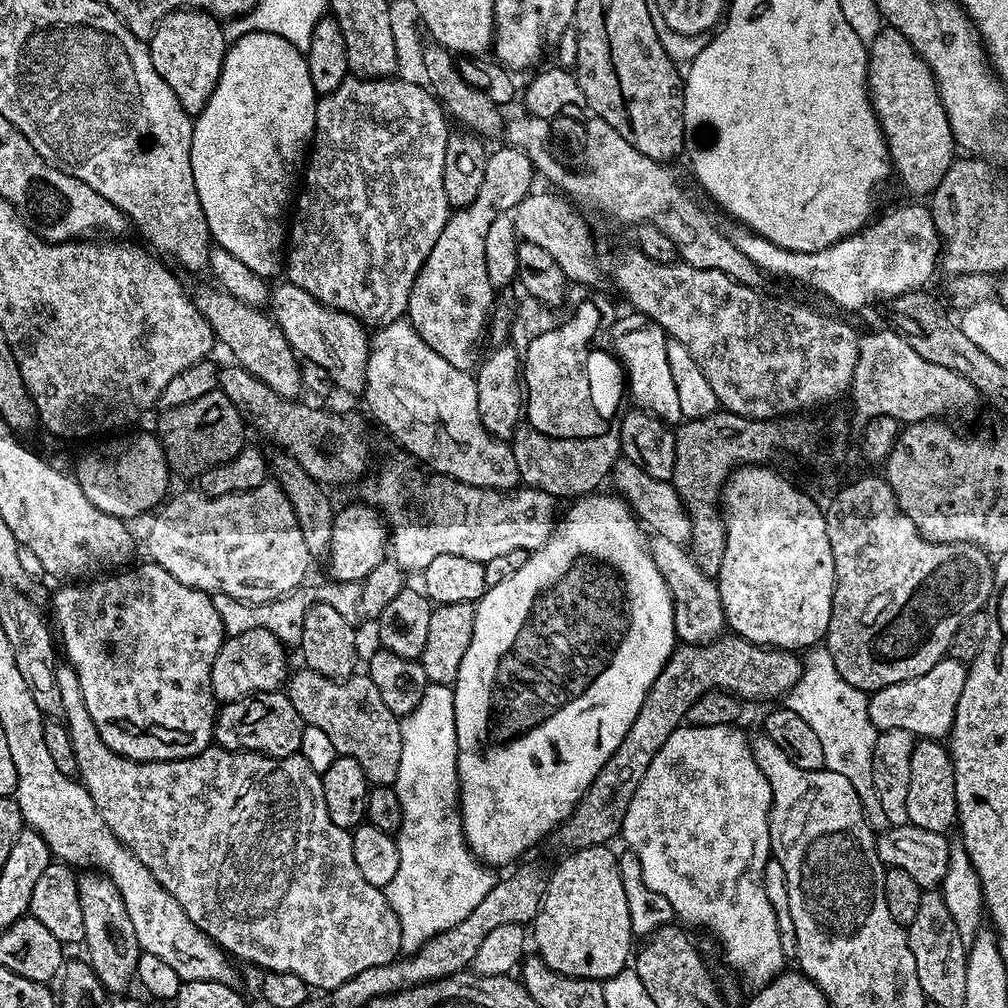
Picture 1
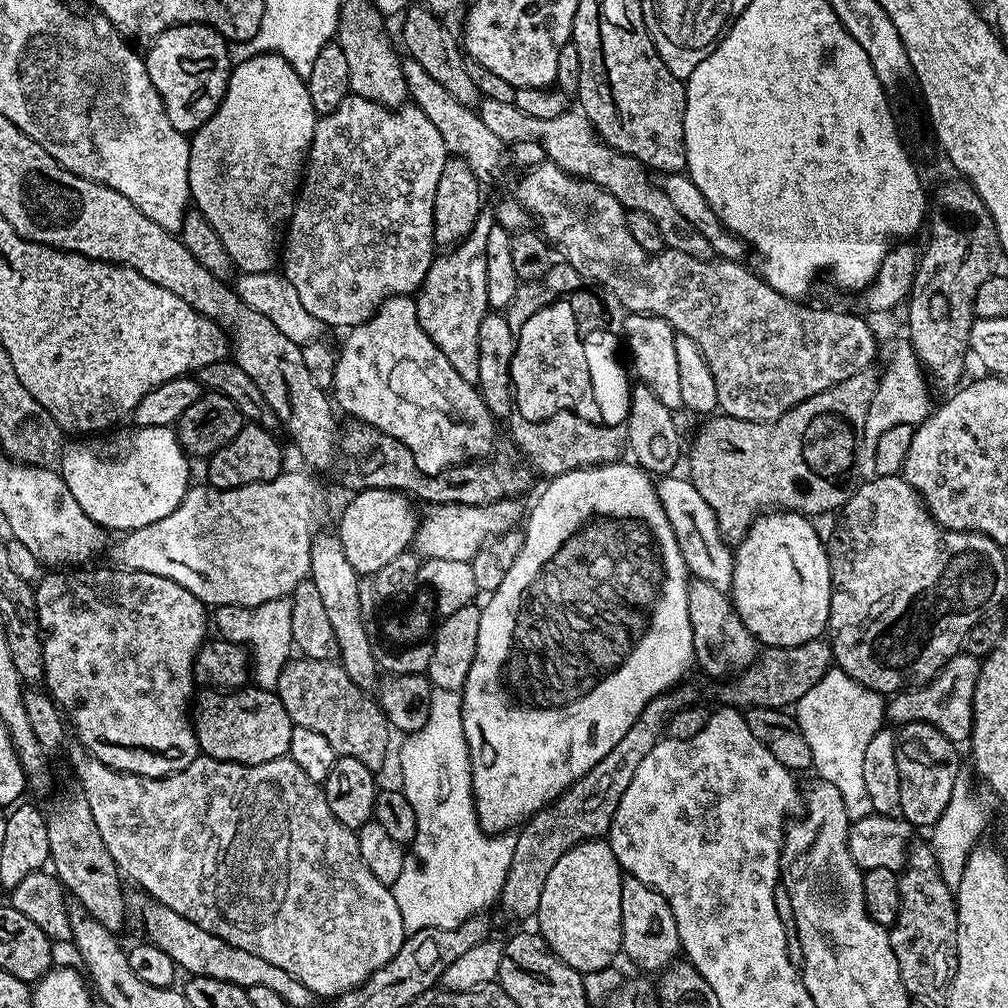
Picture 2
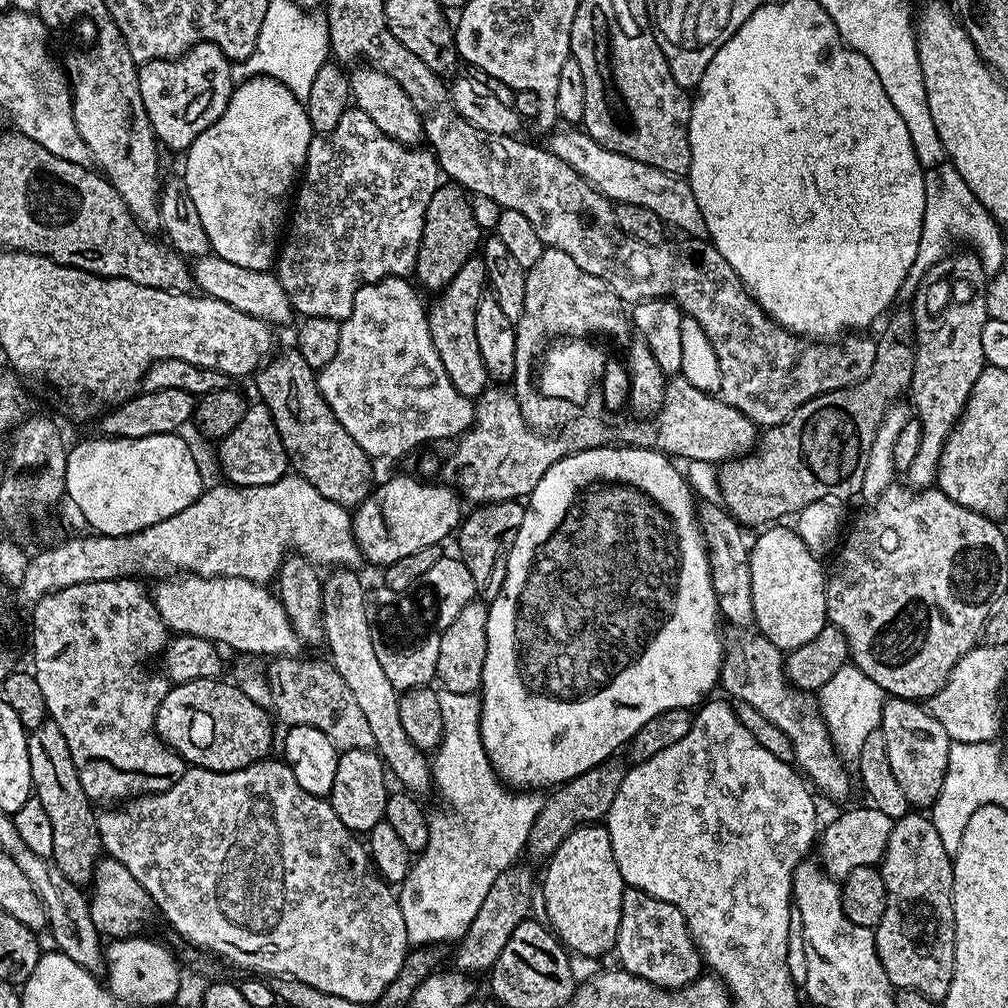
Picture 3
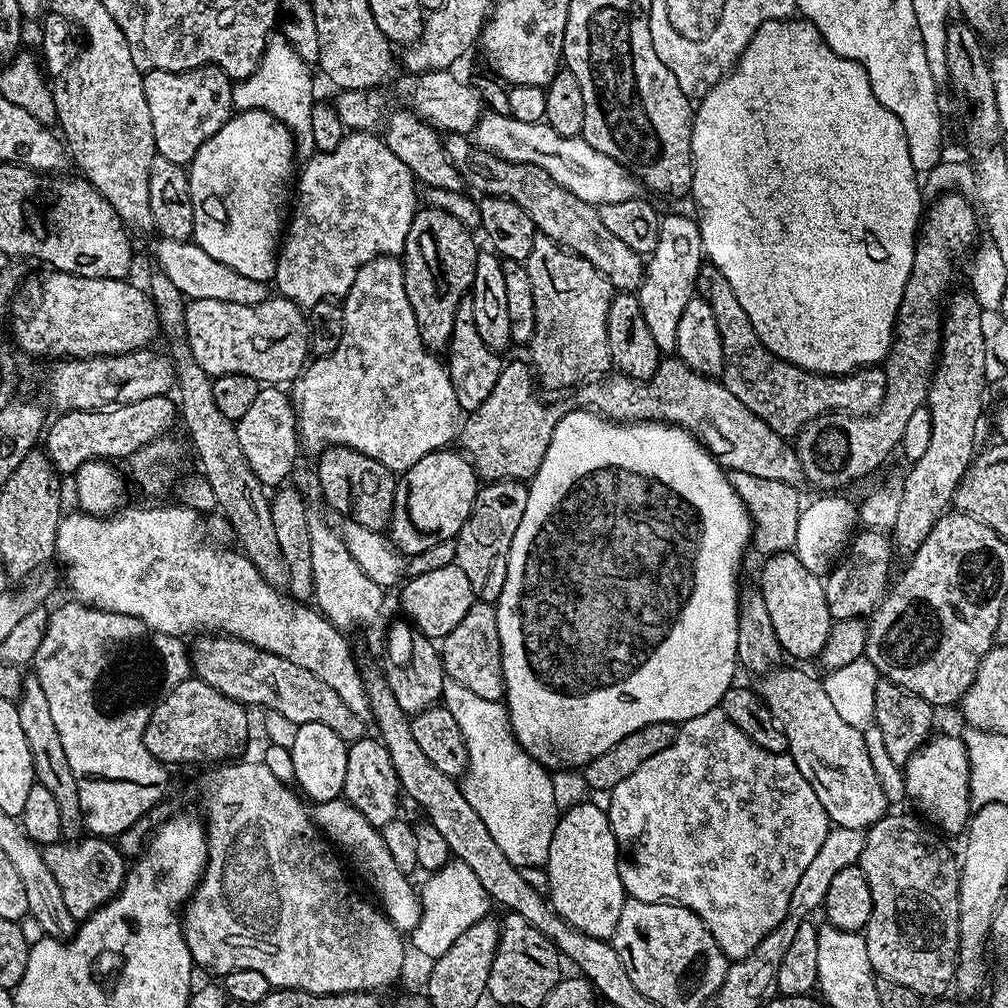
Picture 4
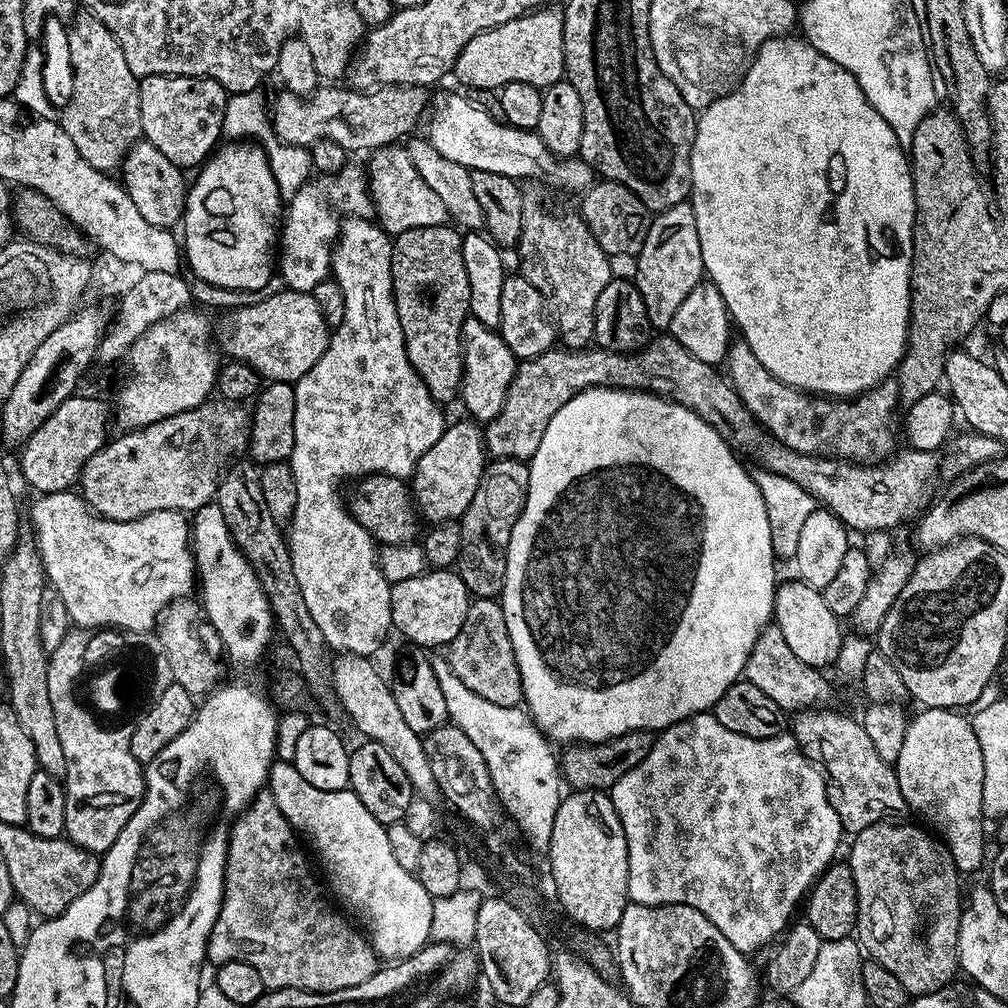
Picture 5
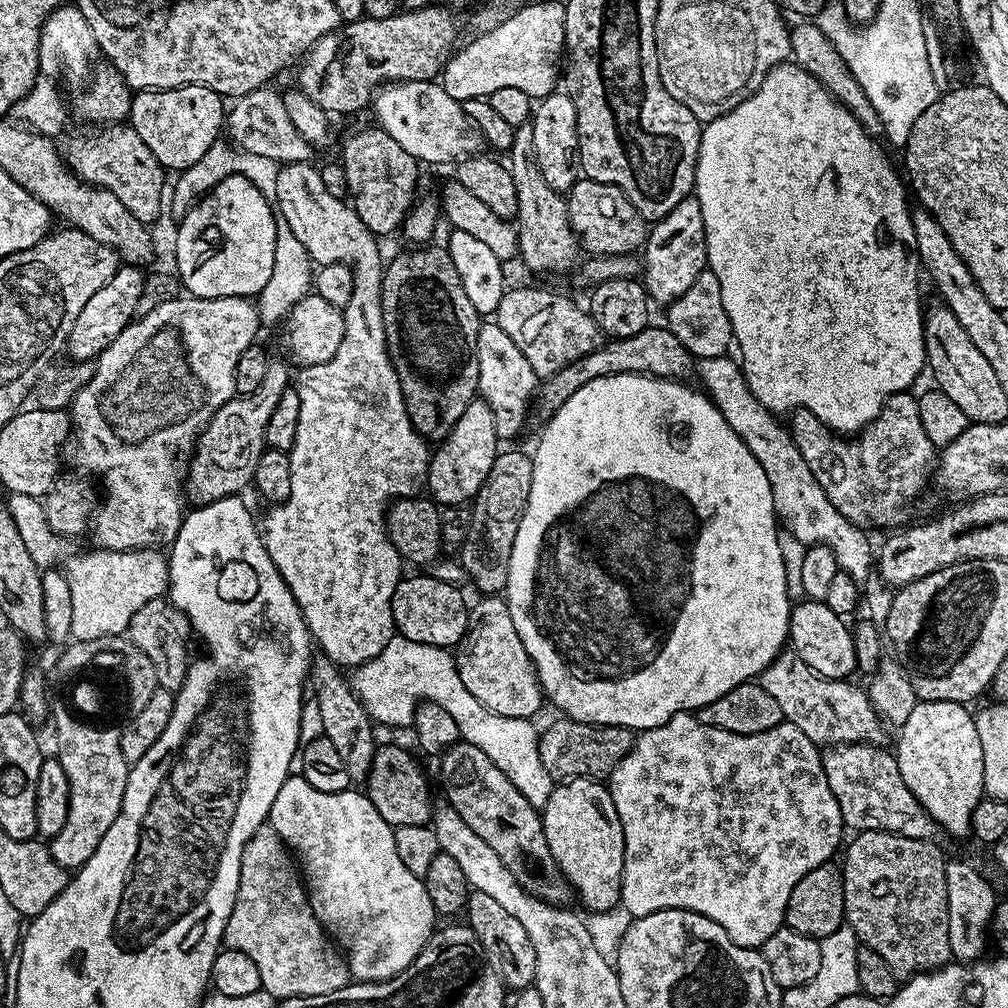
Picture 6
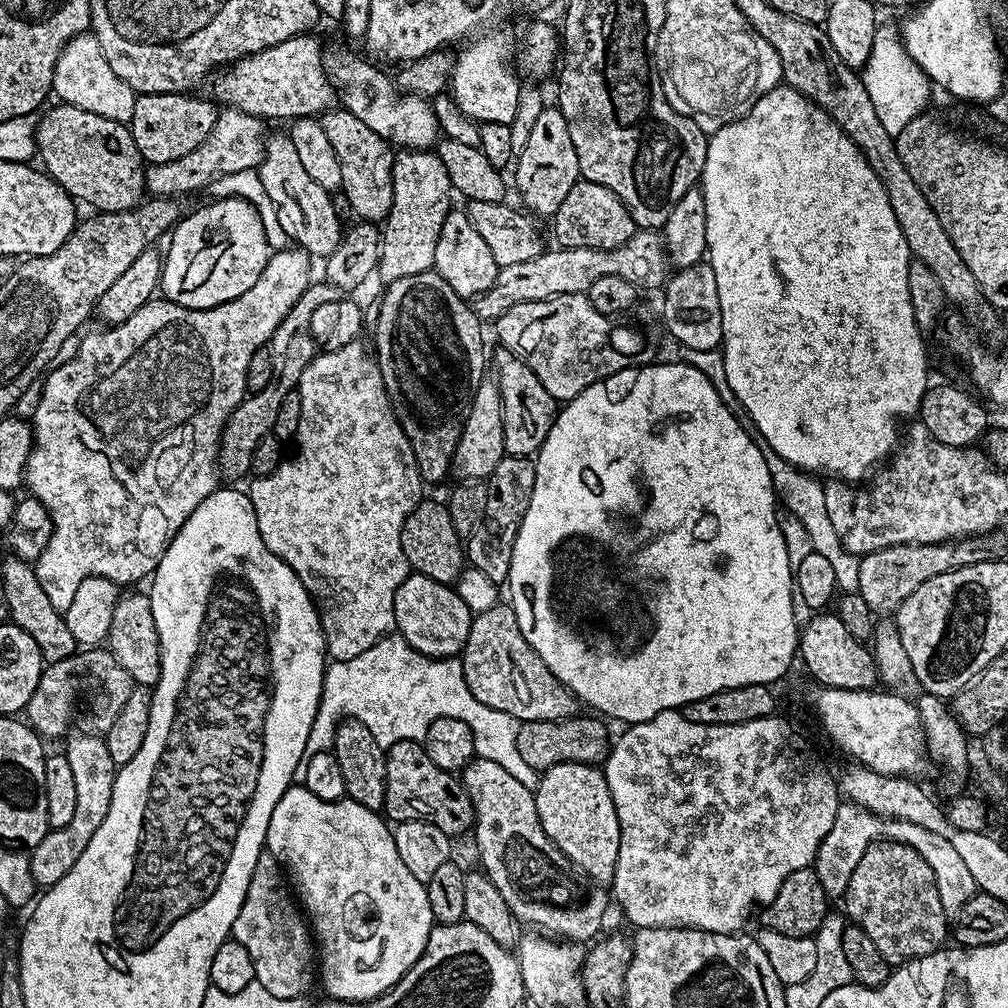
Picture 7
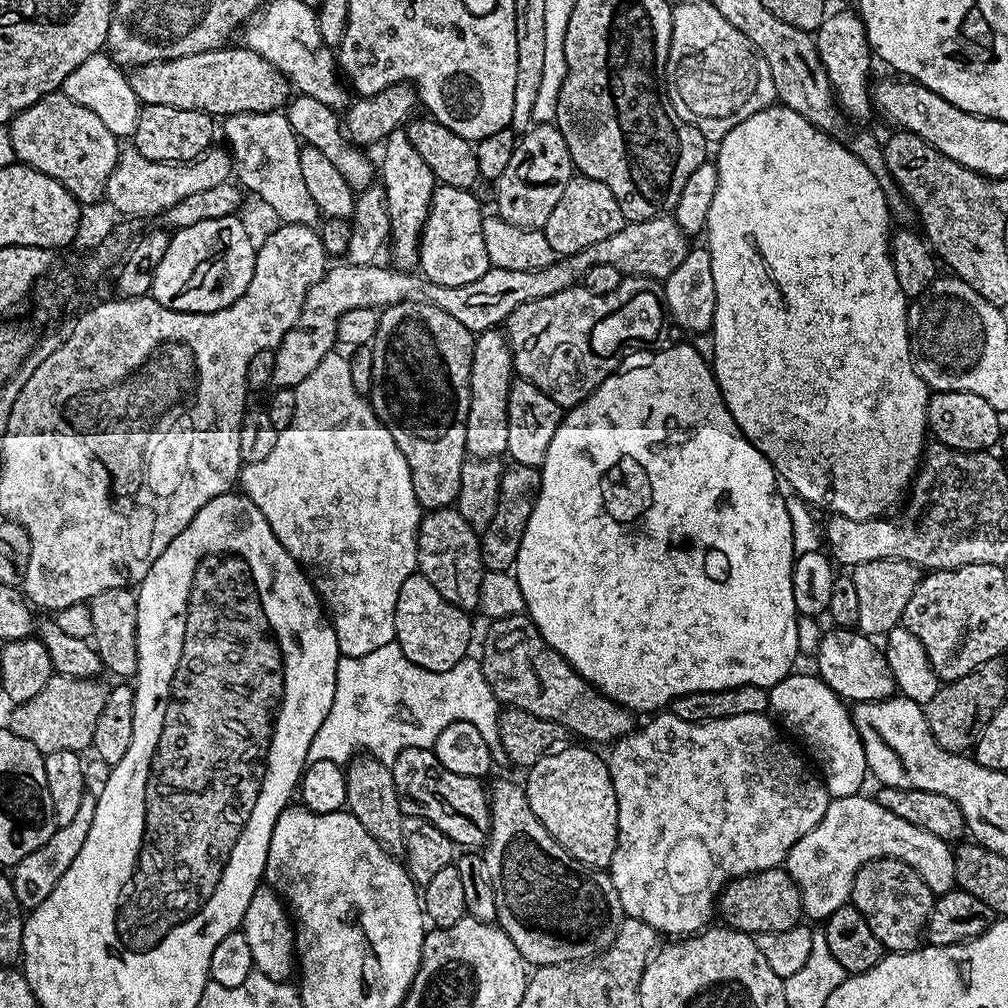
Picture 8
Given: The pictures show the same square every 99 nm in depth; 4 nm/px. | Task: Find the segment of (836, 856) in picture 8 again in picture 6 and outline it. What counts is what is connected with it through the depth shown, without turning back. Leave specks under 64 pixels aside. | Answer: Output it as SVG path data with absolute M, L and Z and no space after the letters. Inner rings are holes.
M949 859L946 863L946 906L950 918L950 950L960 962L976 962L990 948L992 912L998 903L998 895L992 884L972 864L964 860Z

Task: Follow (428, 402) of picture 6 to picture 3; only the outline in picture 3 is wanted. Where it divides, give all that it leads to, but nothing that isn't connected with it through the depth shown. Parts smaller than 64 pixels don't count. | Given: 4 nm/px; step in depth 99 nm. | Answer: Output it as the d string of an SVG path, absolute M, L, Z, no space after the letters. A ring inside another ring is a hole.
M441 183L430 198L430 206L426 206L424 225L422 226L422 242L418 246L416 271L414 280L421 289L429 288L432 294L439 293L466 266L468 260L477 255L482 244L482 231L472 213L472 201L469 193L459 184Z

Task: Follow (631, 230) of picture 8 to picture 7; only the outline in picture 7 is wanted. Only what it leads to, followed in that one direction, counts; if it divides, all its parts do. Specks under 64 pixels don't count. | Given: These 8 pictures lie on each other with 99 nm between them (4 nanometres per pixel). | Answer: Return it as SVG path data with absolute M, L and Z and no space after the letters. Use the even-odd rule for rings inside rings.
M638 230L622 246L614 246L610 250L601 248L561 248L553 247L553 252L541 250L537 256L527 262L518 262L515 266L500 269L498 278L494 278L494 286L485 292L479 292L471 301L473 311L482 322L494 322L510 306L518 306L522 302L542 302L546 298L554 298L562 294L588 293L590 286L598 282L598 278L626 278L637 290L644 288L665 287L669 279L670 261L668 247L664 245L664 237L656 230ZM327 282L309 283L308 288L294 302L294 306L282 318L278 330L274 330L270 347L274 358L274 378L270 378L270 386L266 390L245 395L244 401L230 414L228 421L224 423L224 433L220 435L220 450L218 453L218 472L225 481L240 482L244 475L252 472L254 462L254 450L258 450L258 442L262 442L264 436L271 433L274 426L274 418L278 418L278 410L282 406L282 398L286 394L297 391L300 387L302 370L310 366L310 362L318 355L318 345L316 339L312 337L310 330L310 318L322 302L330 302L337 299L338 293L331 284Z

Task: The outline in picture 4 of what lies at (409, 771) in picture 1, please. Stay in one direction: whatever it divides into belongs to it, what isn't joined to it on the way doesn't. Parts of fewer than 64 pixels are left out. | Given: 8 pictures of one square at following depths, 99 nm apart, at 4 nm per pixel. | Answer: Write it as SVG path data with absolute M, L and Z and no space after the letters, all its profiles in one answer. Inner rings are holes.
M444 681L443 703L454 714L458 730L462 730L468 744L468 785L463 785L466 802L474 808L478 818L486 822L490 838L498 842L498 850L510 858L515 868L529 870L547 865L550 842L558 819L556 788L549 769L529 756L512 734L508 709L499 700L478 698L474 690L466 690L458 682ZM455 858L425 880L428 881L425 882L424 889L421 887L418 892L420 921L410 933L410 944L427 958L435 958L446 954L446 950L450 950L450 946L454 946L454 942L458 942L458 938L466 934L470 926L474 926L474 922L489 915L490 901L486 890L482 890L482 882L474 878L474 870Z

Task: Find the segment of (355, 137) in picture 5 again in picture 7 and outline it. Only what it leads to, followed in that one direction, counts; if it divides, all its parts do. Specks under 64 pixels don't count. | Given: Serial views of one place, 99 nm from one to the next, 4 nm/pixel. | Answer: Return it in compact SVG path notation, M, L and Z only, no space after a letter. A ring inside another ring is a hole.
M225 107L223 110L217 111L216 121L210 130L210 134L206 134L206 138L202 138L202 142L194 150L190 150L190 154L182 154L182 158L178 158L174 162L162 162L161 164L148 164L144 169L144 186L145 189L153 197L156 198L172 198L176 192L196 192L207 189L208 185L222 174L234 174L238 170L246 170L247 168L255 169L260 161L264 159L264 150L266 147L266 135L264 136L265 121L259 116L251 116L237 108Z

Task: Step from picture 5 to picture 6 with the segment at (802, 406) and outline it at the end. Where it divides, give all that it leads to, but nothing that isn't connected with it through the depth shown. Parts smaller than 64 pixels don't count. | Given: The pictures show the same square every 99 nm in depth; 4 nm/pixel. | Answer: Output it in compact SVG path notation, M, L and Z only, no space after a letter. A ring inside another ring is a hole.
M911 391L890 394L890 398L886 398L882 406L880 415L860 429L858 435L852 439L833 432L810 410L797 408L791 413L790 433L794 446L802 454L803 461L818 480L818 485L825 491L826 498L834 504L835 510L863 530L888 527L891 529L893 526L901 525L908 514L908 507L919 498L924 483L927 480L929 483L938 452L930 442L930 438L926 438L926 429L922 427L920 417L920 402L912 395Z

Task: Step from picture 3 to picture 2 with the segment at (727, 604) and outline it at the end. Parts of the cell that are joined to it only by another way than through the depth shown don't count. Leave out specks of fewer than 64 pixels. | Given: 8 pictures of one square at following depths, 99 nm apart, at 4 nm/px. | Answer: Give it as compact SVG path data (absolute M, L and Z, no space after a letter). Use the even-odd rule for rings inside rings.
M664 474L655 481L656 493L662 502L662 510L666 510L666 518L678 538L678 546L686 562L689 573L695 579L710 582L714 590L731 593L734 582L733 549L727 548L725 537L720 534L720 527L714 518L714 510L706 506L706 498L698 494L691 479L680 477L680 474Z

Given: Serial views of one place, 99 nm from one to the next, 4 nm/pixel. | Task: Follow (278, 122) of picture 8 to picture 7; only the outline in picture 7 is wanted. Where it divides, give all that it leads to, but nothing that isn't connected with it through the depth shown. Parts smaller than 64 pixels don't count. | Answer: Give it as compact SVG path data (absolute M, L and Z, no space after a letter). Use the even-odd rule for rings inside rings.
M291 135L276 136L273 140L271 137L267 141L258 171L270 202L274 202L278 210L278 222L282 222L282 230L289 241L295 242L313 257L327 258L340 245L342 219L334 212L330 193L318 186L318 182L314 182L306 170L302 170L302 162L298 162L298 150L294 150Z

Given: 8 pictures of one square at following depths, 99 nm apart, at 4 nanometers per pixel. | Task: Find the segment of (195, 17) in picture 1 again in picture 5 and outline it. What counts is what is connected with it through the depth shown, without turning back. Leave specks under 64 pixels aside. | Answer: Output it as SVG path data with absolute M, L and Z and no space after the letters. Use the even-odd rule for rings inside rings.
M145 76L140 80L140 97L143 139L158 146L181 170L203 165L224 131L224 107L229 93L223 86L205 76Z

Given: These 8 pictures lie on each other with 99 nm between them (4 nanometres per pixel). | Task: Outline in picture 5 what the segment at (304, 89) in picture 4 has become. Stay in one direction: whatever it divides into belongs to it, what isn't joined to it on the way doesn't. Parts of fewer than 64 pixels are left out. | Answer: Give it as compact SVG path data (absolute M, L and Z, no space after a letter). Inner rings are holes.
M259 91L237 92L229 95L228 105L224 107L223 135L228 136L227 139L232 142L239 141L241 138L251 138L253 141L262 142L264 152L268 156L268 164L272 167L272 173L278 182L280 199L284 202L291 202L298 194L298 190L309 183L310 177L313 175L312 159L307 147L286 144L273 133L269 105L266 100L264 104L260 95Z

